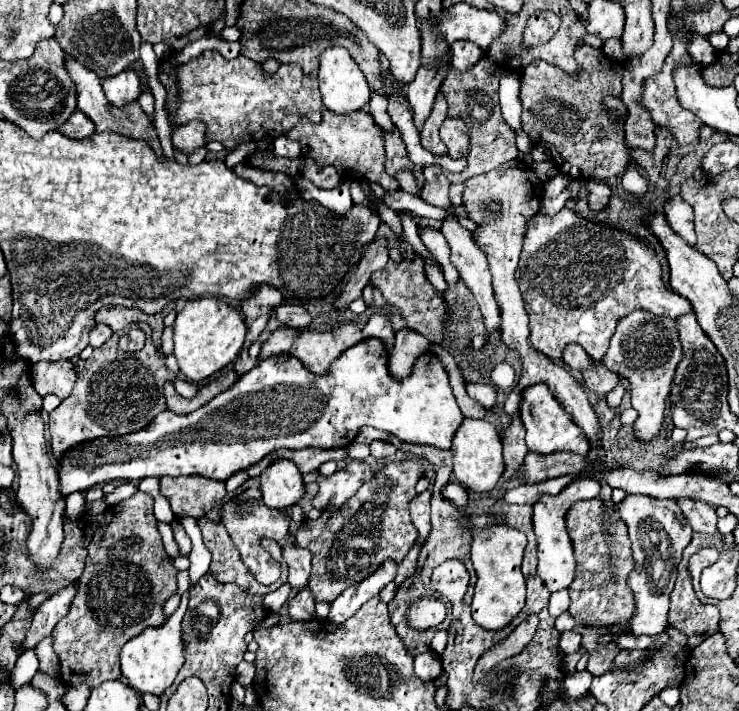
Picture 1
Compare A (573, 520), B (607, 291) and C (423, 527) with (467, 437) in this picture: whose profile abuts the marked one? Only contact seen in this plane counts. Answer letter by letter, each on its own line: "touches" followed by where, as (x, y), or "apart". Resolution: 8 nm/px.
A: apart
B: apart
C: apart

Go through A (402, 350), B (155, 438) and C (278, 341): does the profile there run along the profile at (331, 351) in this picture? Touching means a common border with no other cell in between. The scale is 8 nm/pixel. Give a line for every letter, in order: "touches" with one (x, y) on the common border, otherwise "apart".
A: apart
B: touches (331, 364)
C: touches (293, 341)

